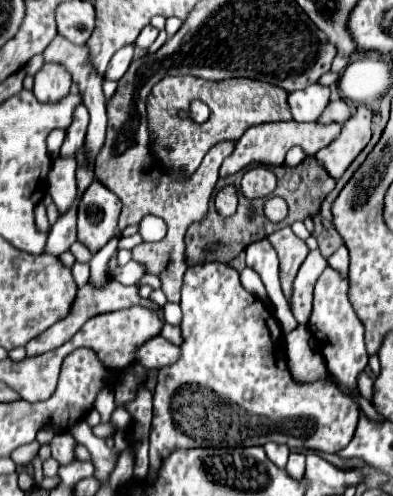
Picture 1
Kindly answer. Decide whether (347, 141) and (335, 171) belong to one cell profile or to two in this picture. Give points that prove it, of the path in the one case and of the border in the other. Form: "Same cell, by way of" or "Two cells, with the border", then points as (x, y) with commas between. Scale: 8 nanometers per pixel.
Same cell, by way of (344, 156)

